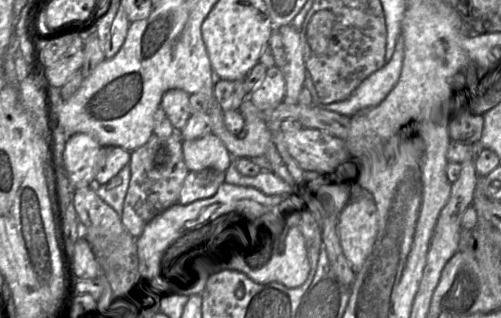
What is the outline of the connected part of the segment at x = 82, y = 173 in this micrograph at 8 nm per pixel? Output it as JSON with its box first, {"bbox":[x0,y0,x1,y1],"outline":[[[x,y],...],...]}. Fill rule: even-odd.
{"bbox":[63,133,101,189],"outline":[[[76,133],[67,139],[63,161],[75,189],[87,187],[94,180],[101,148],[89,134]]]}

